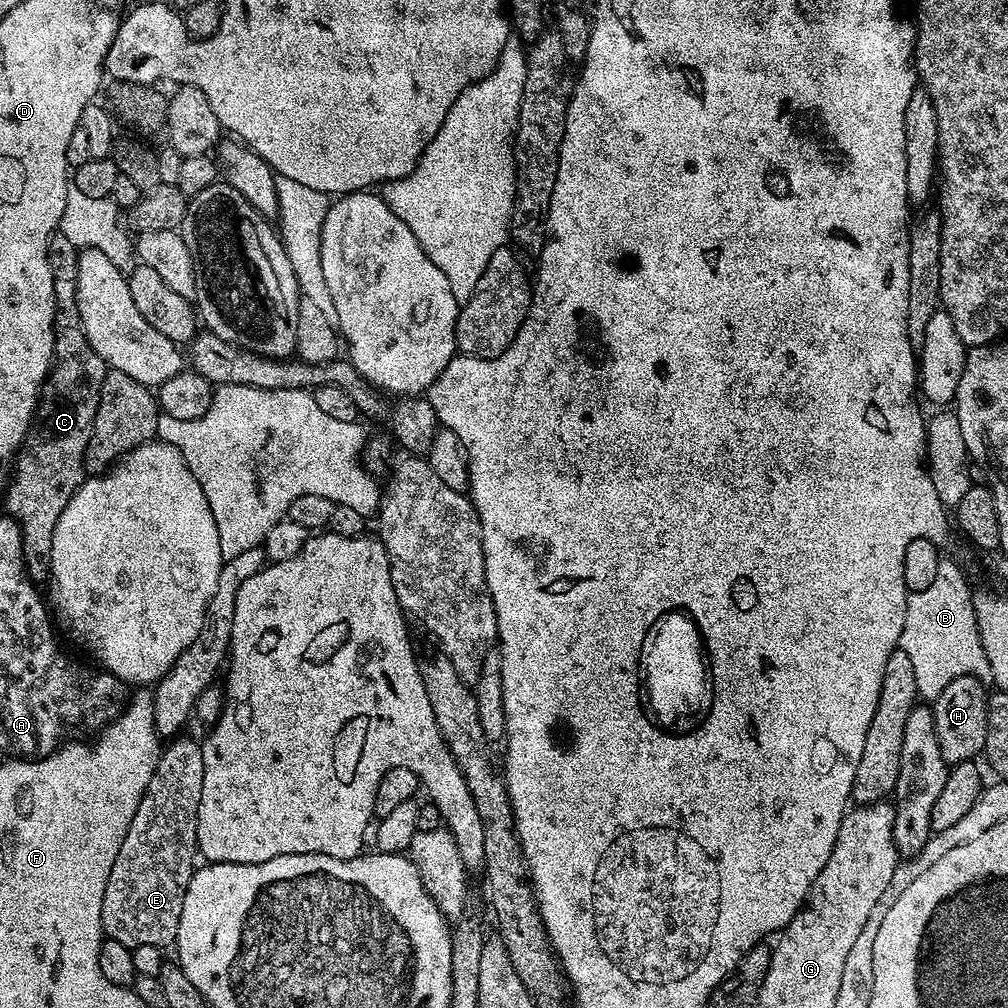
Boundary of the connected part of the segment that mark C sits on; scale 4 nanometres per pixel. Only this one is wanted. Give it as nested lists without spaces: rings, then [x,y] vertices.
[[[56,231],[48,243],[48,265],[54,278],[54,356],[52,369],[40,387],[36,406],[35,424],[29,431],[26,443],[14,457],[14,471],[3,489],[7,515],[20,523],[24,533],[24,555],[52,555],[54,526],[62,518],[62,510],[70,502],[86,479],[84,455],[94,426],[94,414],[98,414],[98,398],[102,394],[102,382],[110,371],[107,364],[90,346],[82,330],[82,318],[78,314],[78,258],[81,249]]]

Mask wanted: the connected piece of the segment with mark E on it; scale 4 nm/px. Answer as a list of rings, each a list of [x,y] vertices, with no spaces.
[[[173,739],[169,743],[173,744],[161,751],[150,786],[146,788],[146,794],[138,804],[138,810],[134,812],[132,824],[126,830],[126,838],[122,838],[118,858],[114,858],[114,866],[110,866],[110,878],[106,878],[106,894],[102,894],[102,926],[105,937],[114,942],[122,942],[131,949],[138,946],[164,948],[175,941],[178,922],[182,918],[182,902],[198,864],[196,827],[204,777],[202,744],[199,739],[180,739]]]

